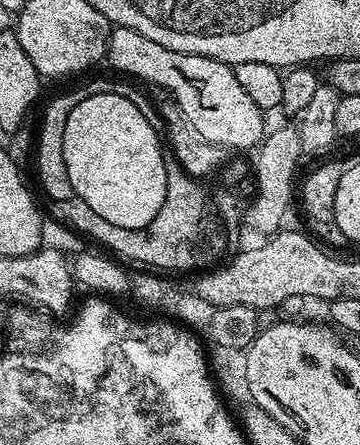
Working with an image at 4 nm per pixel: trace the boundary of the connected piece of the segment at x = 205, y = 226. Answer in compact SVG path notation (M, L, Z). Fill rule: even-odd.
M166 151L163 163L167 171L167 195L159 215L155 215L155 219L151 219L151 223L142 229L124 229L107 223L107 235L97 235L96 244L109 248L106 250L118 258L126 257L121 258L126 262L134 261L137 267L148 267L153 271L178 269L185 273L188 269L208 270L216 266L227 253L221 219L210 194L205 194L202 182L184 170L176 155Z

